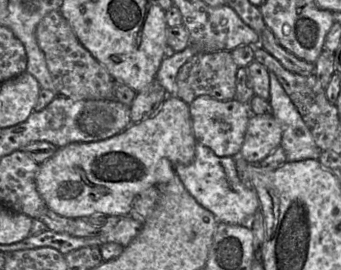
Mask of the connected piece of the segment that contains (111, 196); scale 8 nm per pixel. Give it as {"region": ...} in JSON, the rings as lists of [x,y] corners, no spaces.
{"region":[[[168,96],[153,115],[132,123],[113,137],[96,142],[74,142],[58,148],[51,158],[40,164],[36,177],[37,190],[49,209],[67,218],[87,219],[94,214],[126,216],[139,193],[161,184],[160,161],[168,159],[173,167],[191,163],[195,157],[196,144],[189,104],[177,96]]]}

